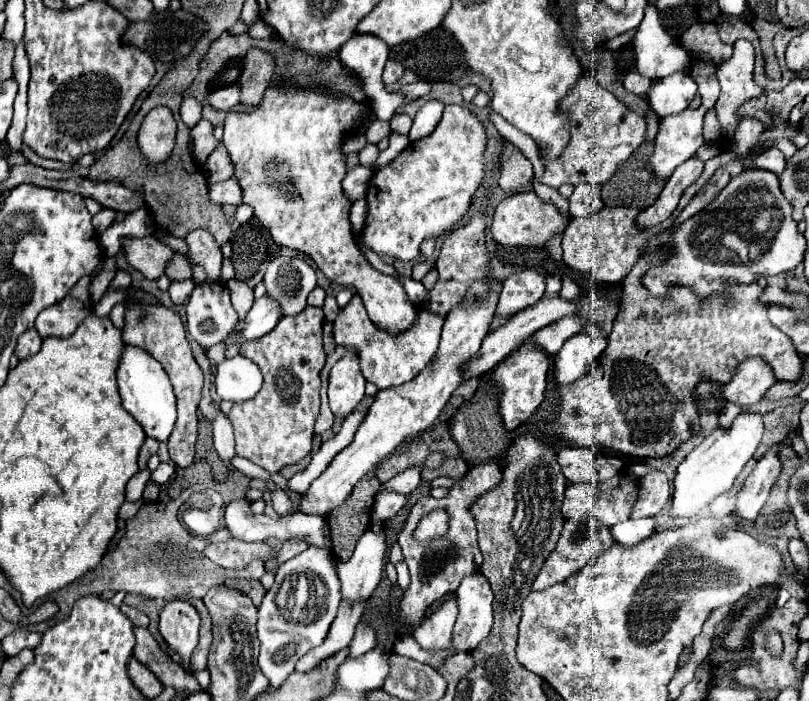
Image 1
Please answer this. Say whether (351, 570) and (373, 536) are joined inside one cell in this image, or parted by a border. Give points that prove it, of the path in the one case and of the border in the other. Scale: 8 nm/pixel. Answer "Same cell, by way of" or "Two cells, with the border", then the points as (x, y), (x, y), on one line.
Same cell, by way of (360, 553)

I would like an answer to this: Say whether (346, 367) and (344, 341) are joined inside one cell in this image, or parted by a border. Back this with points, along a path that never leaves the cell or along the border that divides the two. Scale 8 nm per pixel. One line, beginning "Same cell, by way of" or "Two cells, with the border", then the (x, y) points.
Two cells, with the border (336, 417), (331, 412), (331, 407), (329, 406), (329, 376), (333, 366), (345, 355), (348, 349), (355, 349), (358, 352), (360, 369), (366, 383)

